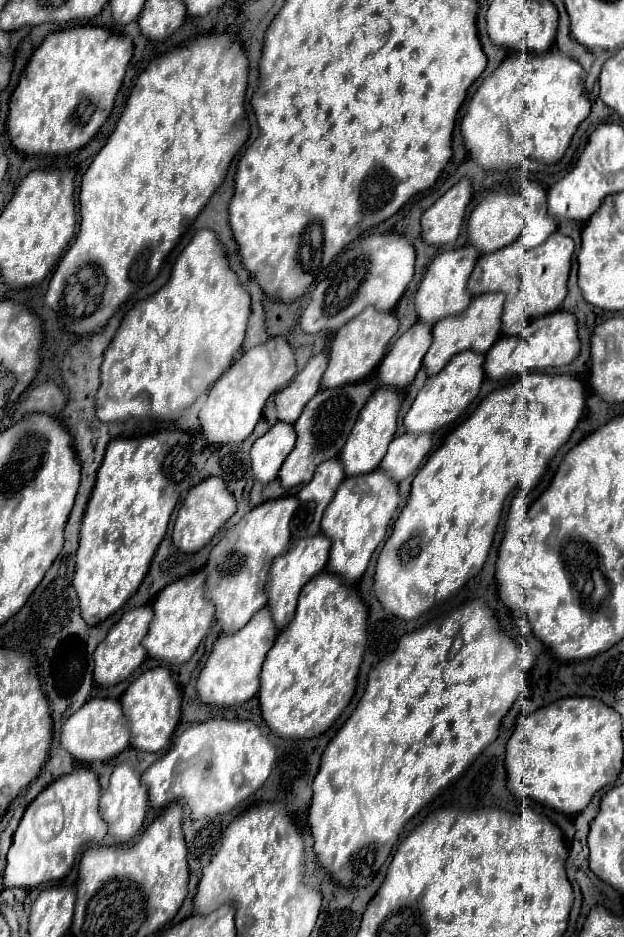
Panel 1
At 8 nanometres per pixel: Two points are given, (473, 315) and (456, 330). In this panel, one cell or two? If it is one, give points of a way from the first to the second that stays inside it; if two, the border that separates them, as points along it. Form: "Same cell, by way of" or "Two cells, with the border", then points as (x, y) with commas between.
Same cell, by way of (467, 326)

